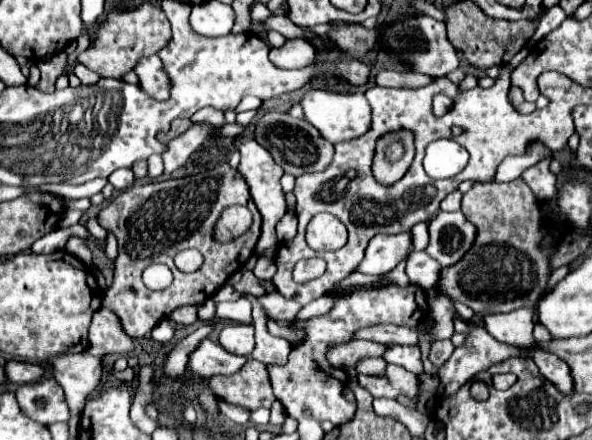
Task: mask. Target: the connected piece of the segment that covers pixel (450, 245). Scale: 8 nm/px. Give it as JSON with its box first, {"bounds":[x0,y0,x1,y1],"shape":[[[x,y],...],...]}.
{"bounds":[426,212,476,266],"shape":[[[438,212],[428,222],[430,240],[426,254],[436,258],[442,266],[458,262],[476,236],[476,228],[466,220],[462,212]]]}

